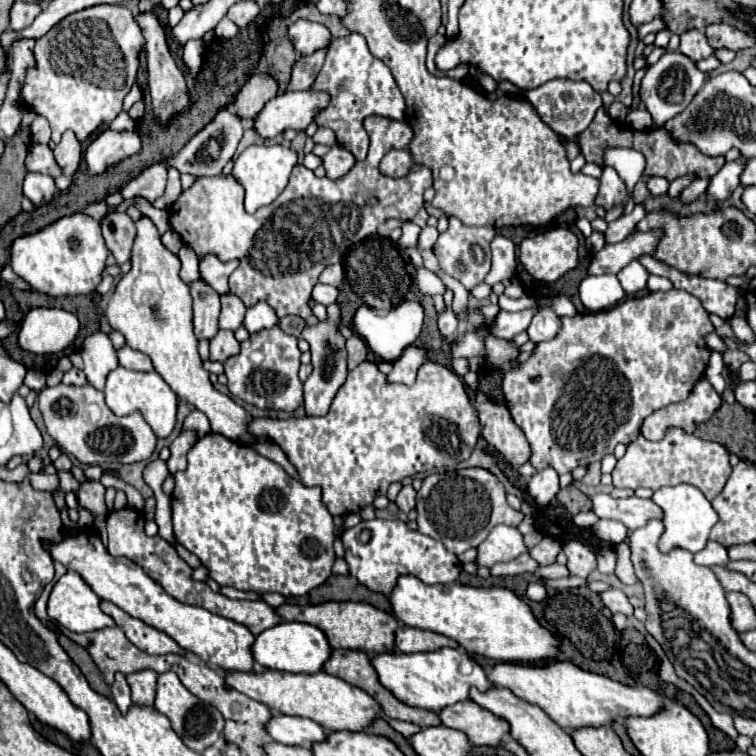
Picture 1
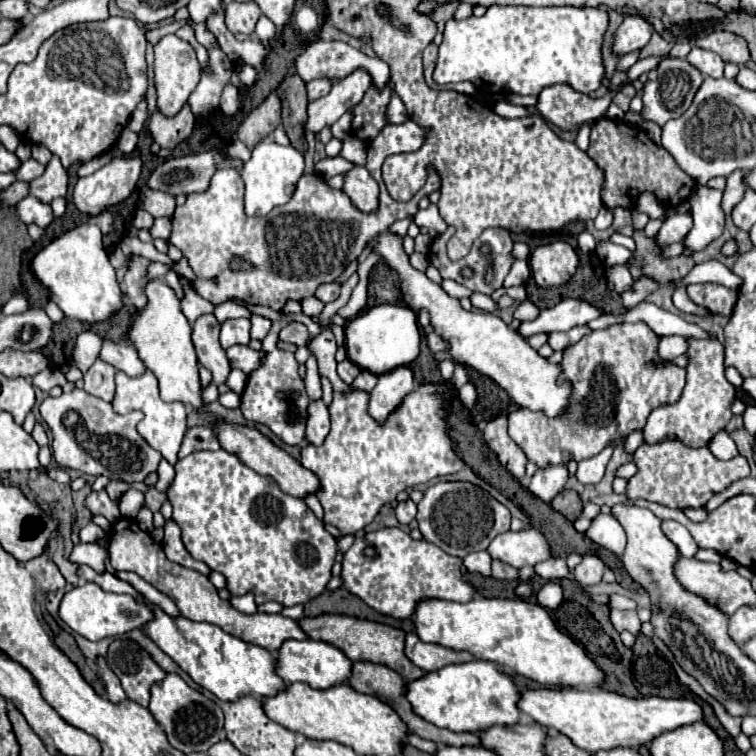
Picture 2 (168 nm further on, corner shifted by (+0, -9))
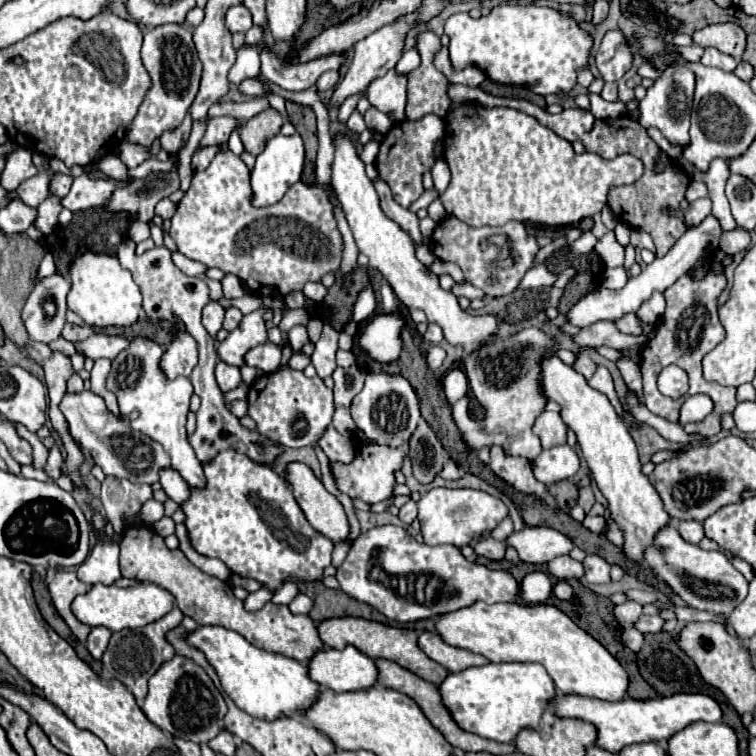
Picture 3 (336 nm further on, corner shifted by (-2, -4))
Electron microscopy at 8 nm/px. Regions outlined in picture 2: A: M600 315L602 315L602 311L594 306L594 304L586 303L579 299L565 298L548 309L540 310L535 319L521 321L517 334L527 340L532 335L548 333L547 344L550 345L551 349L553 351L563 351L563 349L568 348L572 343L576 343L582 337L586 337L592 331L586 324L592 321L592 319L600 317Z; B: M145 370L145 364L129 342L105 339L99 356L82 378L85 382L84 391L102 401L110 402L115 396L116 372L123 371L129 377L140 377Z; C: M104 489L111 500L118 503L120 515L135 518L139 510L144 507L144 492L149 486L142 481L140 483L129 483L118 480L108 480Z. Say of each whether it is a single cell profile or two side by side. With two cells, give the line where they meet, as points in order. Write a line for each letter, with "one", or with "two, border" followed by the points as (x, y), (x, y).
A: two, border (585, 326), (575, 325), (567, 330), (553, 330), (548, 333)
B: two, border (97, 356), (107, 362), (116, 371)
C: two, border (143, 493), (138, 488), (129, 488), (118, 499), (118, 502)

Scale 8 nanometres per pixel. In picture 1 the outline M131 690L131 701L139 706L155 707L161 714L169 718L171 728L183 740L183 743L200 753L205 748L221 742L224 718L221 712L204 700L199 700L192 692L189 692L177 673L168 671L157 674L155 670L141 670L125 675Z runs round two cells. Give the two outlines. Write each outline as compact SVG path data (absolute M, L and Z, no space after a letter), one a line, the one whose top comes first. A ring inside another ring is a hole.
M141 670L125 675L131 690L131 701L139 706L151 706L158 674L155 670Z
M168 671L158 675L152 705L169 718L173 731L191 750L200 753L212 744L221 742L224 726L223 715L215 706L207 704L204 700L199 700L197 696L189 692L179 680L177 673Z

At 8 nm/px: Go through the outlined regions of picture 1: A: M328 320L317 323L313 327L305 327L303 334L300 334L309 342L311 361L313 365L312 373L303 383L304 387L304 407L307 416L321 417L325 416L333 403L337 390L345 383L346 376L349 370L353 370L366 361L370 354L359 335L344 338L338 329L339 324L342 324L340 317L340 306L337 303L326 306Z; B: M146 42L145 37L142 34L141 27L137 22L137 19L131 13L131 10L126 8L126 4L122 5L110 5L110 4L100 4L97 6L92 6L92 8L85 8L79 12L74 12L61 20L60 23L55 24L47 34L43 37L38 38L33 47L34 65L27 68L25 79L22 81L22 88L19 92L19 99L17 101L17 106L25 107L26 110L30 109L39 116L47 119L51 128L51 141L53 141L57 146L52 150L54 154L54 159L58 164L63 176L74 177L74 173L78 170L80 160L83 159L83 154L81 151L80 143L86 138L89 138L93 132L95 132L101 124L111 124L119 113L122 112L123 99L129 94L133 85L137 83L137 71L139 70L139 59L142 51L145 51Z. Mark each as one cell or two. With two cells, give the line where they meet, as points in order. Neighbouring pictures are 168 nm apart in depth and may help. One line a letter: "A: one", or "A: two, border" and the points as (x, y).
A: two, border (346, 339), (344, 346), (347, 371)
B: two, border (57, 143), (68, 130), (73, 133), (79, 143)

